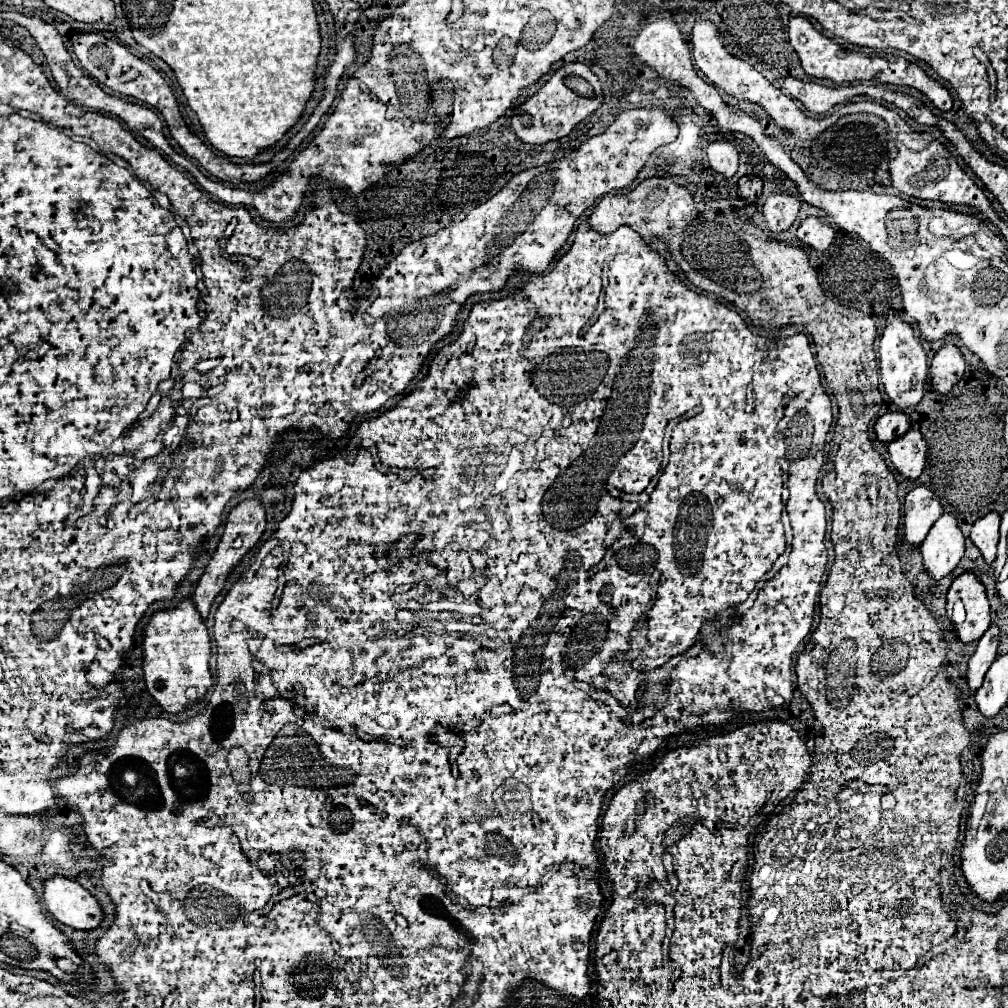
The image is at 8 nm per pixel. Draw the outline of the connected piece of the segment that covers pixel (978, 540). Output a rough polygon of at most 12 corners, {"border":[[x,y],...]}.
{"border":[[1000,514],[974,522],[970,538],[990,564],[996,558]]}

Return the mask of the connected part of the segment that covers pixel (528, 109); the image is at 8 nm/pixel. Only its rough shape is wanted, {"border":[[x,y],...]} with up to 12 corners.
{"border":[[568,62],[512,110],[522,142],[568,136],[602,104],[602,86]]}

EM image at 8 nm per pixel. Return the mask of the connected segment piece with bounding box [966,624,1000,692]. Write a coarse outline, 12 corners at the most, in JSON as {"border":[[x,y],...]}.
{"border":[[992,624],[968,662],[968,686],[978,690],[998,654],[1000,628]]}

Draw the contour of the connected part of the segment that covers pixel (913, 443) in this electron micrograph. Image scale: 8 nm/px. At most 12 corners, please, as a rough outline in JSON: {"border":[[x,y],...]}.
{"border":[[912,428],[888,444],[892,464],[916,480],[926,464],[926,438]]}

